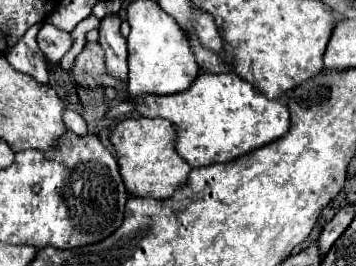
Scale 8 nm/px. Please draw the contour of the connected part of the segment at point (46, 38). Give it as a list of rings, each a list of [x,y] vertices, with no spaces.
[[[45,22],[37,34],[37,42],[39,42],[39,48],[43,50],[43,54],[47,56],[47,60],[59,62],[67,54],[67,50],[73,46],[73,36],[65,30],[59,30],[53,24]]]

